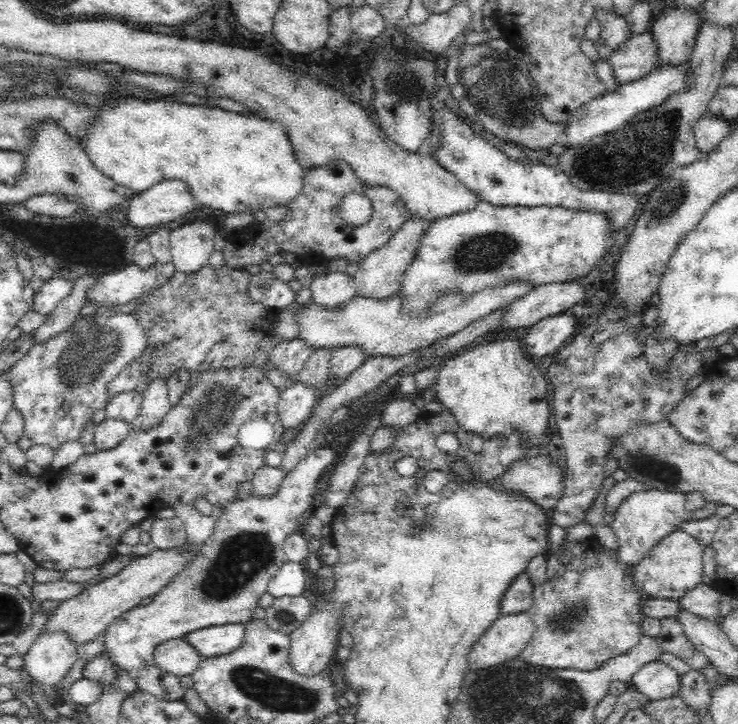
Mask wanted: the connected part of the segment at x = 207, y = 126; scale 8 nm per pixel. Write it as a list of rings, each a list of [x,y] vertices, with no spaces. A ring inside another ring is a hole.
[[[122,98],[116,102],[116,106],[104,106],[100,116],[96,118],[94,126],[87,128],[85,136],[82,136],[81,146],[89,159],[96,168],[114,179],[119,185],[127,187],[133,193],[139,193],[148,190],[156,183],[165,180],[181,180],[188,184],[190,193],[194,198],[194,203],[198,206],[207,206],[214,210],[222,210],[226,214],[254,214],[257,211],[266,210],[266,208],[274,208],[274,206],[287,206],[292,202],[303,189],[304,177],[307,172],[302,168],[295,159],[290,139],[284,127],[274,120],[263,120],[262,118],[253,116],[252,114],[234,114],[234,112],[224,112],[222,108],[204,108],[204,106],[192,106],[192,104],[178,104],[178,102],[142,102],[138,98]]]

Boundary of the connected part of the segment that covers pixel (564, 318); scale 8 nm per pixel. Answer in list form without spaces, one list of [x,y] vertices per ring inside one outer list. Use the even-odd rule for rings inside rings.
[[[556,313],[556,316],[547,316],[529,327],[527,344],[530,354],[536,356],[552,356],[574,332],[576,332],[576,318],[570,314]]]

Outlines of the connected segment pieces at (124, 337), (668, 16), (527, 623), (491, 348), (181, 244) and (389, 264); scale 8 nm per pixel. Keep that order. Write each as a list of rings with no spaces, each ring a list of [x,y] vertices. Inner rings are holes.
[[[104,308],[85,310],[64,332],[36,343],[9,369],[14,408],[20,411],[25,420],[23,434],[35,445],[52,446],[55,452],[63,442],[79,441],[82,426],[91,421],[96,410],[105,408],[109,399],[107,388],[112,379],[125,366],[141,358],[146,344],[145,328],[135,320],[133,313],[109,313]]]
[[[667,7],[654,22],[652,32],[661,64],[682,64],[693,54],[702,14]]]
[[[527,613],[498,617],[470,649],[469,668],[480,670],[518,658],[533,632],[534,623]]]
[[[500,338],[477,344],[470,349],[444,360],[443,365],[437,369],[435,384],[432,386],[431,396],[442,403],[442,407],[450,410],[459,426],[466,432],[478,435],[505,435],[508,431],[519,431],[528,446],[531,447],[531,456],[538,456],[546,452],[546,428],[550,410],[544,399],[547,378],[544,378],[538,368],[532,366],[528,355],[522,353],[520,340],[515,338]]]
[[[195,220],[171,231],[171,262],[182,274],[196,273],[209,264],[218,227]]]
[[[411,217],[384,246],[373,250],[366,256],[366,258],[362,260],[362,263],[359,264],[358,271],[353,275],[356,286],[358,287],[356,294],[361,297],[382,299],[398,292],[400,278],[402,278],[405,268],[414,260],[416,244],[418,240],[420,240],[420,236],[424,234],[424,230],[428,228],[428,224],[430,224],[430,221]]]

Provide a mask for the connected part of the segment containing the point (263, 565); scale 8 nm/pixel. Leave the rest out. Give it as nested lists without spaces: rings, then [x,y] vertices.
[[[332,448],[314,449],[306,460],[298,462],[292,472],[285,474],[278,491],[272,497],[252,495],[233,500],[234,502],[226,506],[223,514],[215,521],[208,540],[198,547],[193,560],[186,564],[186,568],[178,572],[178,576],[173,577],[166,587],[152,597],[149,604],[138,605],[125,612],[103,632],[101,638],[105,646],[103,654],[134,678],[138,690],[152,693],[158,699],[165,701],[182,700],[186,690],[178,683],[177,677],[169,676],[166,671],[157,667],[153,659],[155,648],[167,640],[180,638],[201,628],[246,623],[252,618],[258,606],[258,599],[267,594],[268,584],[275,576],[275,572],[288,561],[283,551],[284,541],[290,534],[300,531],[298,524],[302,514],[306,510],[313,510],[316,506],[316,485],[320,475],[330,464],[334,466],[338,460],[339,455],[334,454]]]

